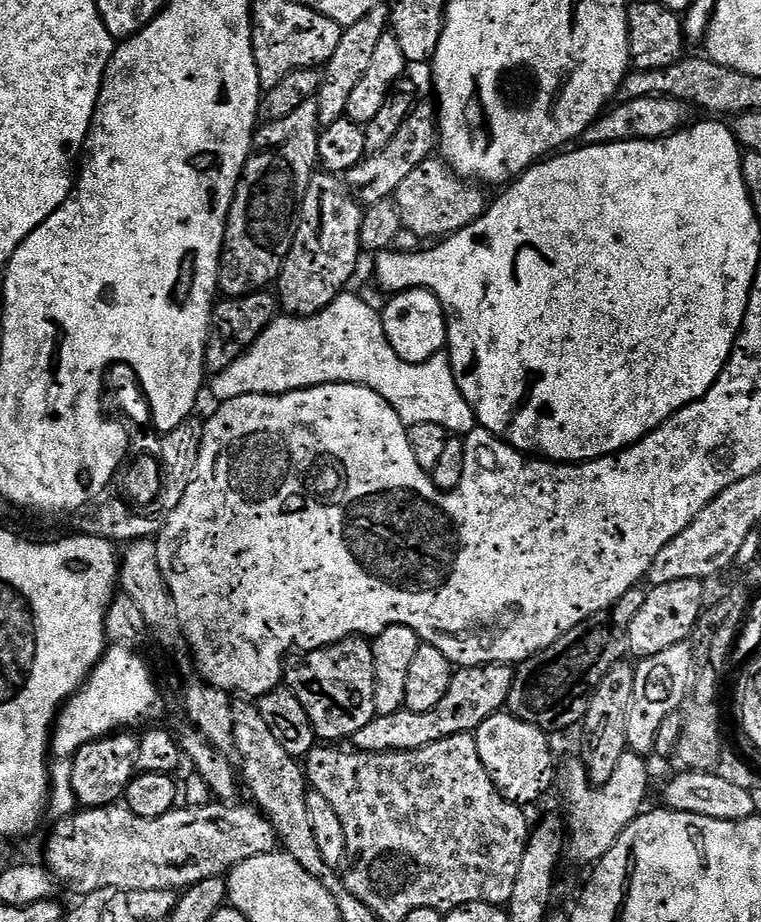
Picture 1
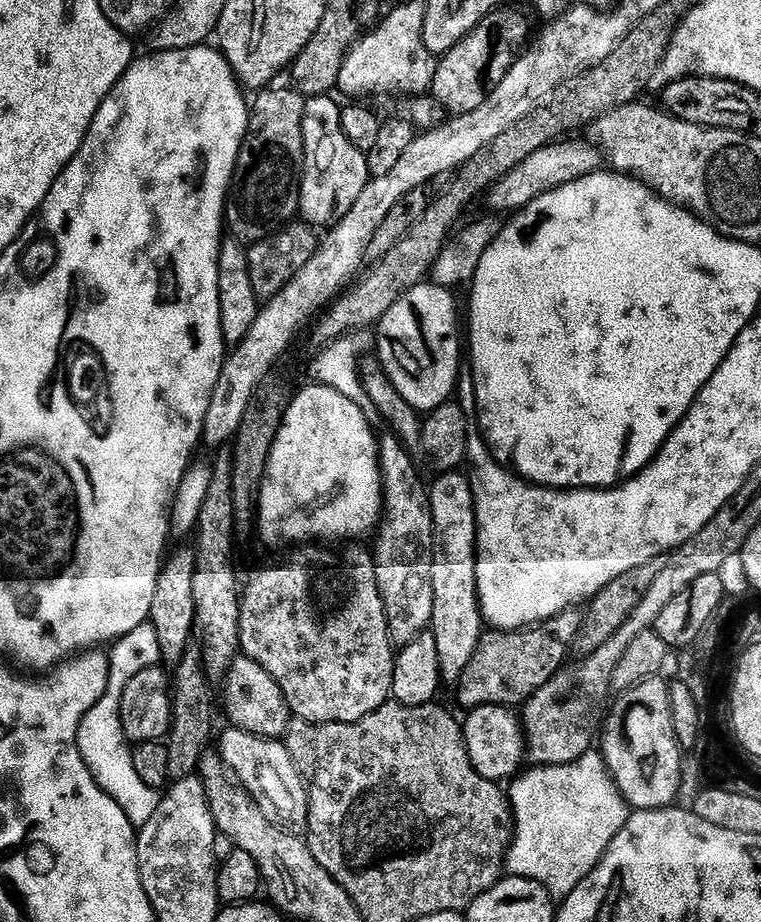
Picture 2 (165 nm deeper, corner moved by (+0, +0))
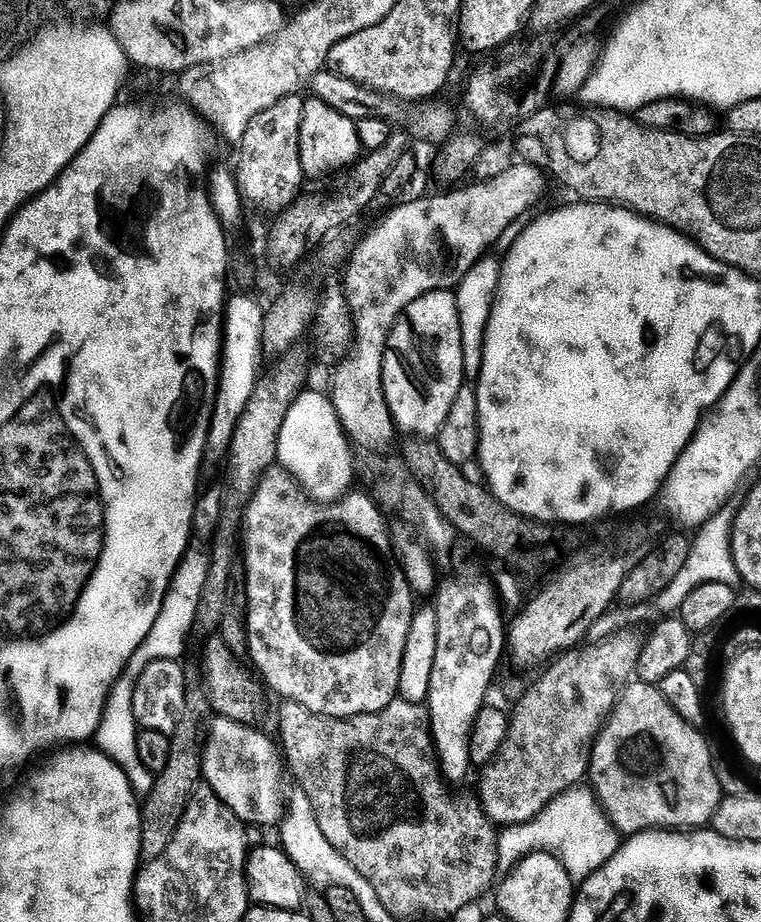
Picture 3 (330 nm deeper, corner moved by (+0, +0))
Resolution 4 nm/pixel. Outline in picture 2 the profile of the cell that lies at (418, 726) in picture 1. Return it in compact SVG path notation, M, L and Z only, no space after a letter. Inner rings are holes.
M569 610L545 624L519 628L517 632L485 631L470 666L466 666L458 681L460 704L464 710L483 704L510 709L527 704L535 692L542 690L542 686L565 667L564 659L568 651L573 651L580 627L584 624L584 616L576 612L579 611Z

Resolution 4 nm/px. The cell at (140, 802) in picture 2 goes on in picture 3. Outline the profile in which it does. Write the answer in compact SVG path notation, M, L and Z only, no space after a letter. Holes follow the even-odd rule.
M197 499L188 549L184 551L184 557L180 560L180 565L176 567L170 586L166 590L162 610L158 610L158 618L154 618L154 626L150 626L150 634L146 634L142 646L138 646L138 650L134 650L130 662L124 667L120 680L112 687L112 693L108 696L108 705L104 708L104 718L94 737L95 747L105 756L110 757L128 775L132 791L140 798L150 794L154 773L146 770L146 766L142 766L142 758L138 758L138 742L136 741L138 725L134 718L136 679L144 673L146 666L150 666L154 662L159 660L179 661L181 659L180 655L184 652L188 632L204 604L206 578L212 565L212 539L215 538L216 529L220 526L220 514L223 511L223 499Z

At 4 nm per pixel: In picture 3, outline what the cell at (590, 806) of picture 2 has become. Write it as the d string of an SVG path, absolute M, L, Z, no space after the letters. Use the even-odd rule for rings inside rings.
M577 786L564 792L558 798L554 798L554 802L550 802L550 806L546 806L546 810L542 810L530 822L505 827L499 833L496 841L496 871L500 874L507 874L514 871L517 864L532 852L550 851L560 857L566 870L572 875L573 881L583 882L591 878L599 868L604 868L606 862L610 862L610 858L614 858L621 843L621 833L617 832L610 822L610 818L604 812L604 807L596 799L596 793L592 791L591 787Z

